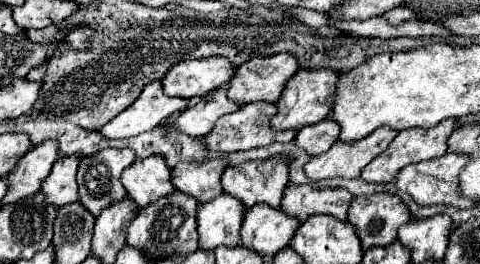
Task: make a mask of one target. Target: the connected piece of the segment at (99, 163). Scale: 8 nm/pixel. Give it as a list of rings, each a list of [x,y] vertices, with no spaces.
[[[104,148],[92,156],[84,156],[80,160],[80,168],[78,168],[78,186],[80,186],[80,204],[84,204],[94,216],[100,216],[100,212],[114,204],[120,202],[126,196],[126,188],[120,182],[120,174],[136,160],[134,150],[124,148],[124,150],[116,150],[116,148]]]

